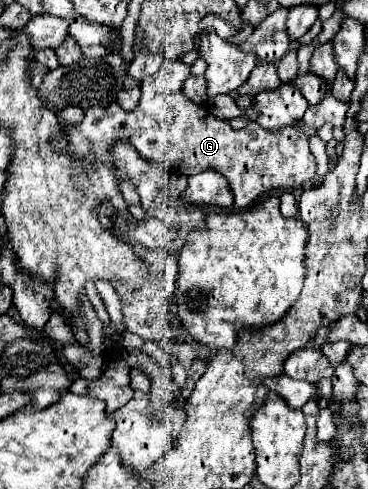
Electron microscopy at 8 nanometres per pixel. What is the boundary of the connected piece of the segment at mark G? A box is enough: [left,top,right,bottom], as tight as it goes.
[55,61,317,209]

